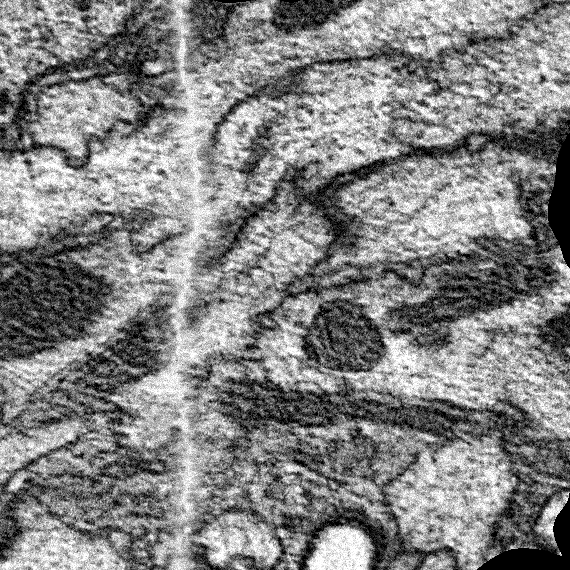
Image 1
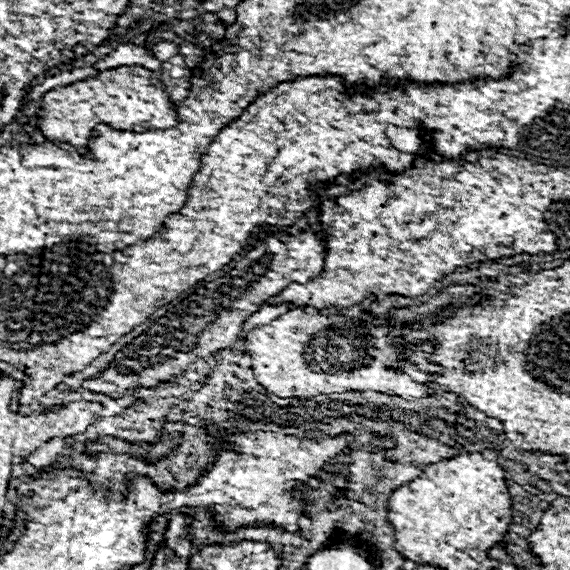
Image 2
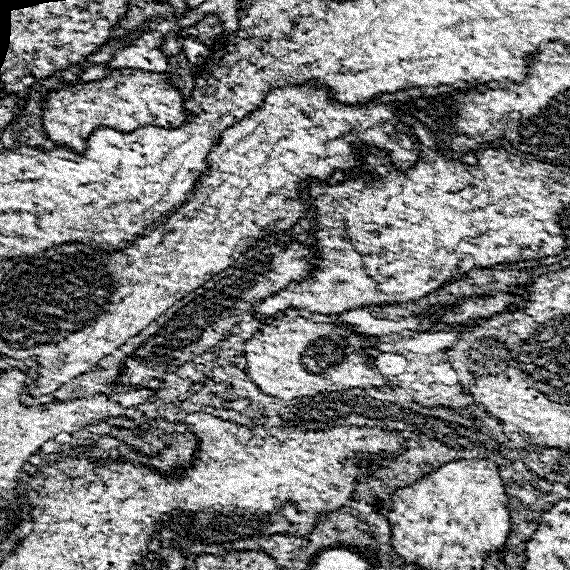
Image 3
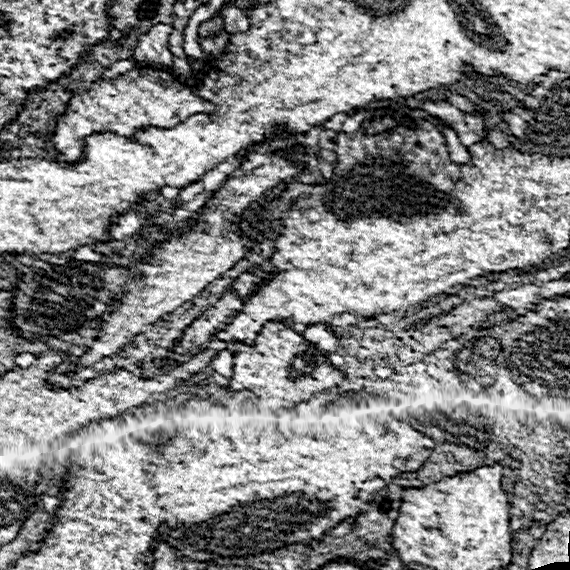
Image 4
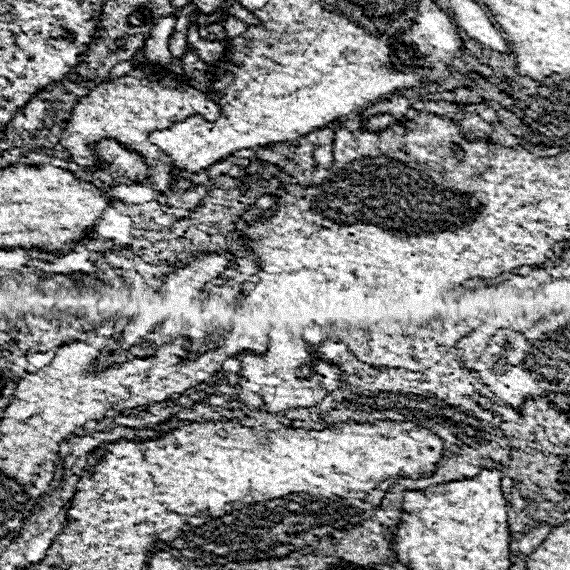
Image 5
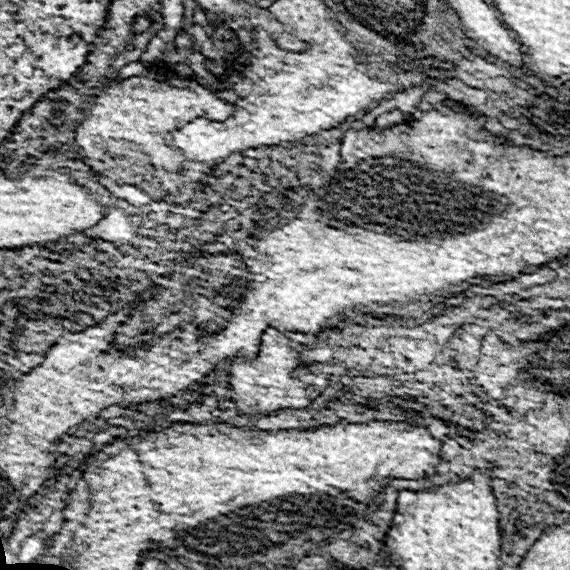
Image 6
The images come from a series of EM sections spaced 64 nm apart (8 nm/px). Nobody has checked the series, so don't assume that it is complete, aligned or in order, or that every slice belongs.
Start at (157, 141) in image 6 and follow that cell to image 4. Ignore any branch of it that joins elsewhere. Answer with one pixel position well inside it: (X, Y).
(142, 97)

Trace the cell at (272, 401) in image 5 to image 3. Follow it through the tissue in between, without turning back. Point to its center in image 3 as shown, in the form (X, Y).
(340, 360)

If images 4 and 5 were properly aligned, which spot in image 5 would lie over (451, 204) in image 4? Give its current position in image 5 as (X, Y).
(450, 204)

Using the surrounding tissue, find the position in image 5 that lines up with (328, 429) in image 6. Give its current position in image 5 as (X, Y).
(335, 429)

